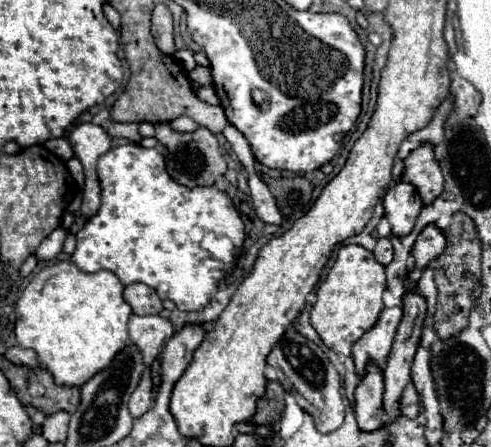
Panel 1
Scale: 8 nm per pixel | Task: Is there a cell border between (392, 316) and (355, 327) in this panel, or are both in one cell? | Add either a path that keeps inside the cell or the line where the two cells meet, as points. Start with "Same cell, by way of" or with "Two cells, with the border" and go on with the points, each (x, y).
Two cells, with the border (361, 379), (356, 374), (355, 364), (351, 357), (351, 349), (366, 332), (369, 332), (374, 327), (385, 307)

